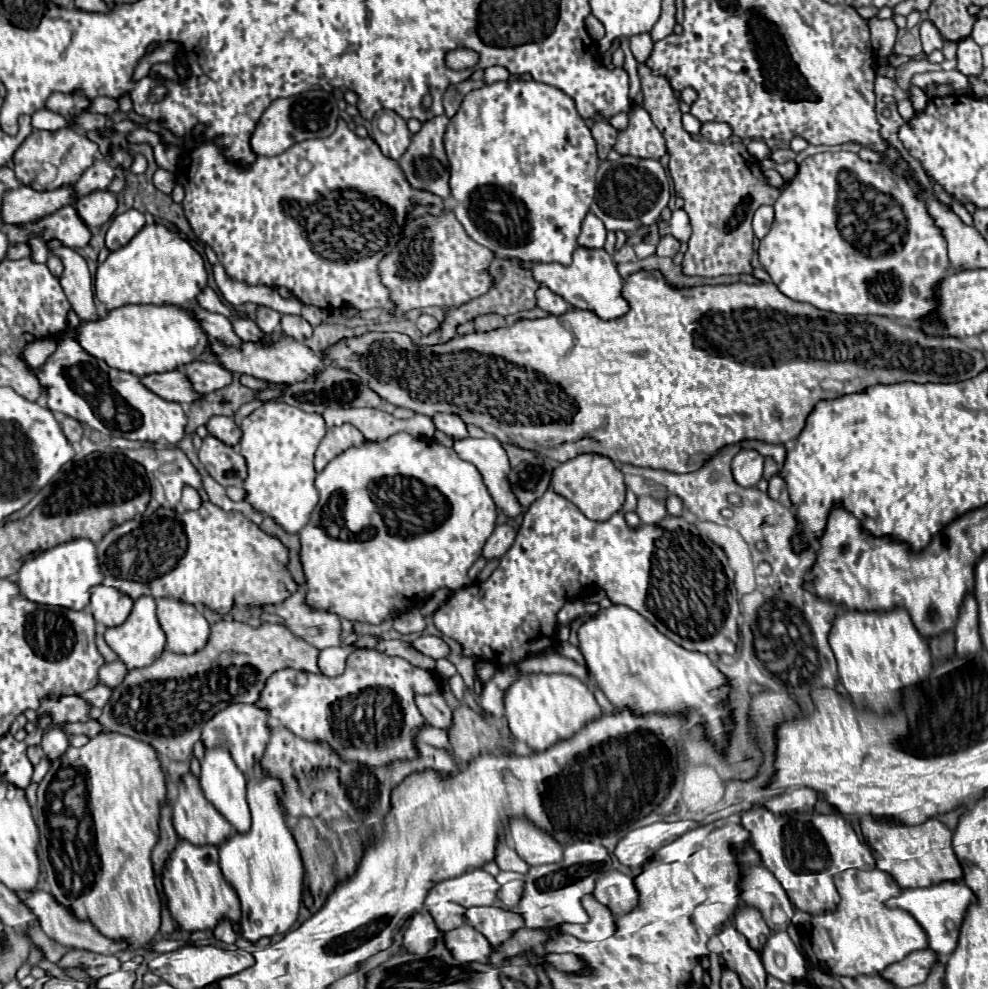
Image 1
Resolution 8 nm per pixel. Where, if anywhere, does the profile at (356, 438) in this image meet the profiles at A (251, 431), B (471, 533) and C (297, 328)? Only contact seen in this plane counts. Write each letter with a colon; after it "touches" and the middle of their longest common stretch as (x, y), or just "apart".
A: touches (316, 450)
B: touches (339, 454)
C: apart

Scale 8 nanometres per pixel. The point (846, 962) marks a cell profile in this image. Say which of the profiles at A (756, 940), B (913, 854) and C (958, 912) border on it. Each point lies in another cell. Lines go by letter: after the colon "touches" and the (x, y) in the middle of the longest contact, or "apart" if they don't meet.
A: apart
B: touches (889, 876)
C: touches (909, 914)

